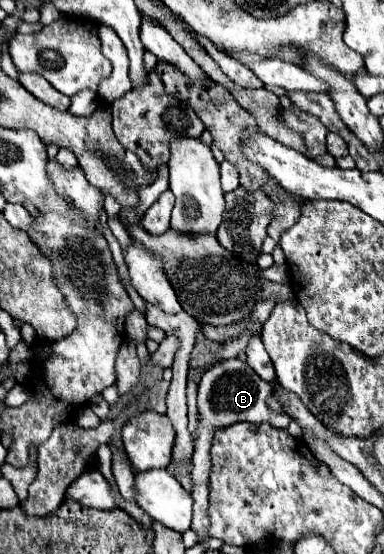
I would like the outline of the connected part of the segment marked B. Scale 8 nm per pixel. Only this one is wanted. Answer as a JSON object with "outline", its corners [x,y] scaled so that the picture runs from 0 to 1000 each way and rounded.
{"outline":[[[602,648],[602,652],[576,652],[555,662],[544,662],[523,688],[518,688],[518,713],[513,713],[513,735],[518,735],[518,792],[508,803],[508,818],[503,818],[503,847],[497,847],[497,861],[503,861],[503,901],[508,901],[508,915],[503,915],[503,948],[497,955],[513,962],[539,962],[544,955],[544,937],[539,937],[539,894],[544,894],[544,850],[549,850],[549,825],[544,825],[544,810],[549,810],[549,792],[555,792],[555,778],[570,771],[596,771],[617,760],[648,760],[648,764],[685,764],[701,760],[716,771],[753,771],[753,753],[747,749],[721,749],[716,742],[706,742],[690,731],[690,720],[706,709],[706,691],[690,691],[643,655],[622,652],[622,648]]]}

